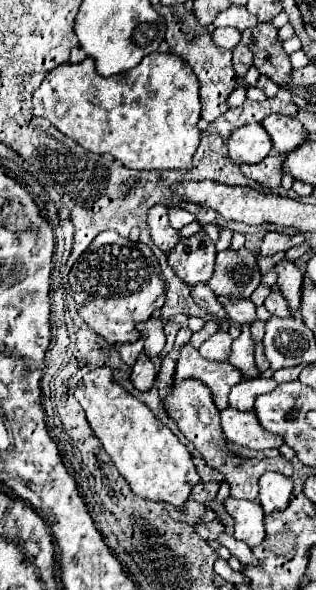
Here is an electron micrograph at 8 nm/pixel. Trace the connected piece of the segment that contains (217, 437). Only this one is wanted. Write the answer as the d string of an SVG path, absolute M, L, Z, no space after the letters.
M185 379L185 381L175 381L169 395L165 397L165 411L167 415L175 421L175 425L179 427L179 431L195 445L195 449L203 455L203 459L207 461L209 467L221 471L225 475L225 481L231 487L231 497L235 499L249 499L255 501L259 495L259 487L257 481L263 473L267 471L279 471L279 473L293 473L291 461L285 457L267 457L267 459L245 459L235 455L233 451L227 449L227 439L221 431L221 423L219 423L219 409L213 403L211 391L205 383L197 381L197 379Z

